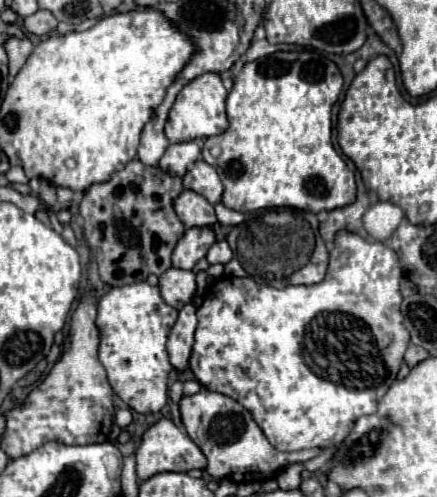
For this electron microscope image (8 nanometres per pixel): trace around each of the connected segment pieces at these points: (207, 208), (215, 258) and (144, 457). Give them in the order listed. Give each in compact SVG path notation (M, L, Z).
M183 190L177 200L173 200L173 210L187 228L213 226L217 222L213 206L193 190Z
M227 240L215 242L215 244L209 248L209 252L207 252L209 264L227 264L227 262L231 260L231 256L233 256L233 252L231 252Z
M161 418L159 422L155 422L143 434L139 448L135 450L135 460L137 460L137 478L139 480L147 480L149 476L155 476L157 472L189 472L193 468L205 470L205 466L207 466L203 452L195 446L195 442L187 436L187 432L177 428L167 418Z

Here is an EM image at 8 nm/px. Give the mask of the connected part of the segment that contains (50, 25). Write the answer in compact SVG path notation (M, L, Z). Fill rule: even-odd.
M37 10L35 14L31 14L31 16L25 18L23 28L29 34L43 36L43 34L49 34L51 30L57 28L57 20L55 20L55 16L49 10Z

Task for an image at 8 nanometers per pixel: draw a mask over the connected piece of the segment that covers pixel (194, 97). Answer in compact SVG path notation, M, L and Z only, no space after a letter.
M207 72L193 78L177 94L175 104L169 110L169 118L165 124L165 136L169 138L169 142L175 144L175 142L185 142L185 140L195 140L195 138L209 138L209 136L225 132L225 128L229 126L227 114L225 114L225 98L227 98L227 90L219 74Z

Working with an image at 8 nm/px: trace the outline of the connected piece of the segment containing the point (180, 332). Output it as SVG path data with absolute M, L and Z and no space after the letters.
M193 302L185 304L179 310L177 322L169 332L169 340L167 340L167 352L171 358L171 364L177 370L185 370L189 364L189 356L191 356L191 346L193 346L193 334L197 328L197 316L195 316L197 308Z

